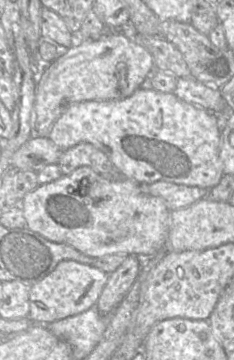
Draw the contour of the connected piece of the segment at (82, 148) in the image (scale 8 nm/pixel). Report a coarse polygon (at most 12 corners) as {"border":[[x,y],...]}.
{"border":[[86,142],[64,150],[63,176],[82,166],[101,175],[115,171],[107,155]]}

